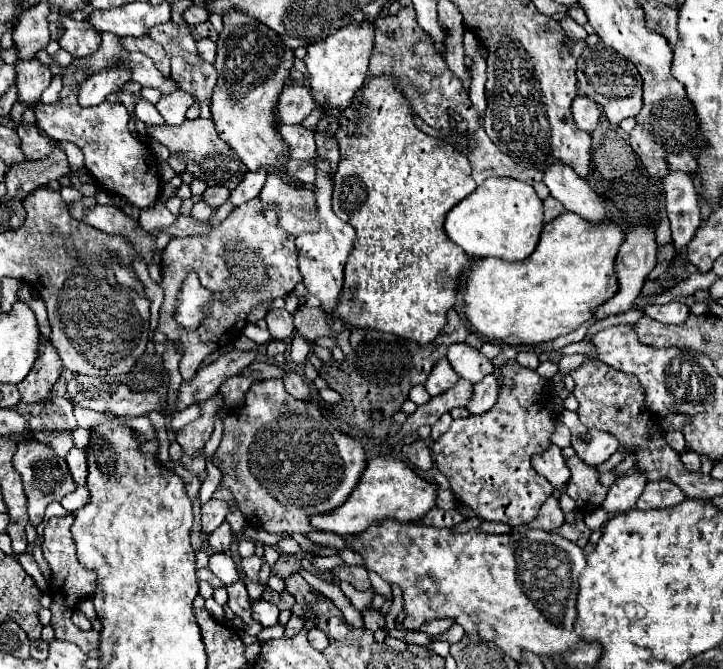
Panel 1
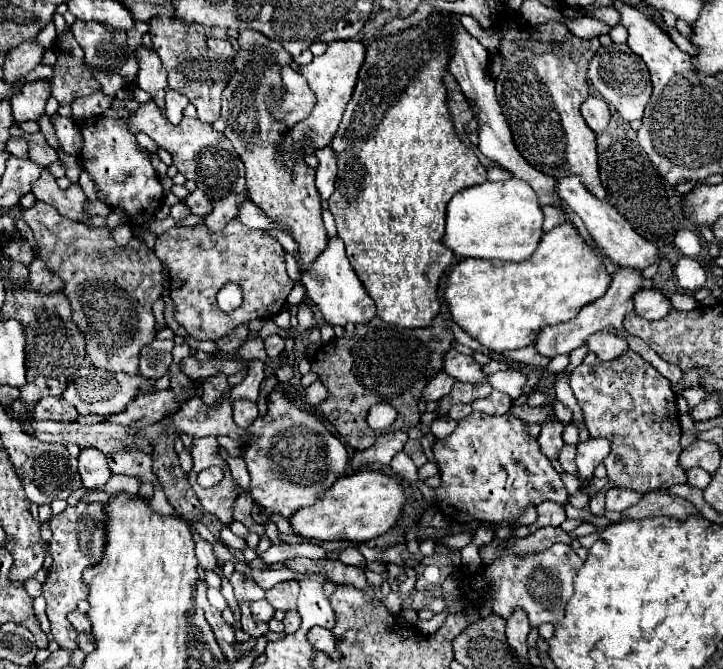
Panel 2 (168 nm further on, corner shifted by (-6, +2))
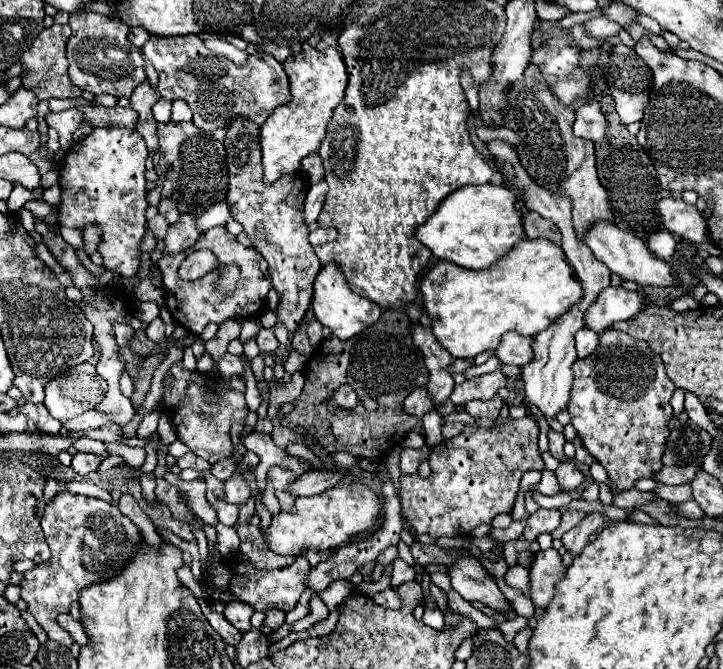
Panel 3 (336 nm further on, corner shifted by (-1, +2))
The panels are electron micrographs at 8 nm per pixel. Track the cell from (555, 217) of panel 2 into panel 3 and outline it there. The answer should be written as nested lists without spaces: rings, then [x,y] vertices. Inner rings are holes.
[[[531,211],[525,215],[525,233],[529,239],[549,239],[555,245],[561,245],[561,237],[559,231],[555,229],[555,225],[543,217],[539,217],[539,213]]]

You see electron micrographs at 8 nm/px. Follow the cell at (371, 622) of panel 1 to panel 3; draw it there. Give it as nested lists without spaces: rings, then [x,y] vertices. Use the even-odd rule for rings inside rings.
[[[245,523],[245,525],[235,525],[233,529],[237,531],[239,541],[241,541],[239,551],[259,569],[279,569],[295,561],[293,557],[281,557],[281,555],[271,553],[269,547],[265,547],[265,537],[259,527]]]

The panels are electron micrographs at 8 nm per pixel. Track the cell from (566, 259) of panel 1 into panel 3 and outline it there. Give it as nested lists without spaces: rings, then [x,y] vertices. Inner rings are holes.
[[[547,239],[519,241],[495,265],[481,271],[437,261],[419,281],[419,291],[431,319],[433,335],[455,359],[473,359],[483,351],[495,349],[507,331],[533,337],[559,319],[583,295],[561,247]]]

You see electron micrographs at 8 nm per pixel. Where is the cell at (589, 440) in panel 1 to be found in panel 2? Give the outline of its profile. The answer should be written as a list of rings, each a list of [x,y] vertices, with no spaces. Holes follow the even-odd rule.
[[[590,437],[582,443],[578,443],[578,455],[576,455],[576,465],[578,473],[582,479],[590,479],[594,469],[604,461],[604,457],[612,451],[612,443],[608,439],[598,439]]]

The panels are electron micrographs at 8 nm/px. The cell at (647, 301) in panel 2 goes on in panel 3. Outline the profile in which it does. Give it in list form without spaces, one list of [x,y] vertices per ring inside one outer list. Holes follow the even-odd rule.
[[[607,287],[599,293],[597,301],[585,311],[585,327],[595,333],[603,333],[615,321],[627,321],[641,311],[643,297],[637,291],[627,291],[619,287]]]

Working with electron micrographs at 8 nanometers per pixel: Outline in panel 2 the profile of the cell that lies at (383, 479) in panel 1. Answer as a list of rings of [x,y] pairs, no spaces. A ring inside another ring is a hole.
[[[364,469],[346,477],[340,477],[332,489],[324,493],[314,507],[304,507],[290,517],[290,523],[296,533],[306,539],[320,541],[370,541],[390,527],[402,517],[406,503],[404,487],[384,471]]]

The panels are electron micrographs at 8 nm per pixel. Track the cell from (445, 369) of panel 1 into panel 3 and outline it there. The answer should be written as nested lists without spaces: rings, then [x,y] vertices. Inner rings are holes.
[[[419,387],[419,389],[411,391],[407,395],[407,399],[403,401],[403,411],[411,413],[415,417],[423,417],[431,409],[433,409],[433,405],[431,405],[431,401],[427,397],[427,389],[425,387]]]

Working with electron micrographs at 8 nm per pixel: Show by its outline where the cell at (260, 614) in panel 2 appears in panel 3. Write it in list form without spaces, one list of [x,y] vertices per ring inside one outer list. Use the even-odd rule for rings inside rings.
[[[233,601],[233,603],[227,603],[225,611],[223,611],[223,617],[241,633],[245,633],[247,629],[251,629],[251,615],[253,615],[253,609],[251,605],[247,603],[239,603],[239,601]]]

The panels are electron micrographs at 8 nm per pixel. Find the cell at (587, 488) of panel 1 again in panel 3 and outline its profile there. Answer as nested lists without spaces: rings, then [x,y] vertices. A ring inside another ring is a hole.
[[[549,429],[547,437],[549,437],[549,453],[551,453],[555,459],[563,461],[563,459],[565,459],[565,455],[563,455],[563,445],[565,445],[563,433],[557,433],[557,431],[551,431],[551,429]]]

